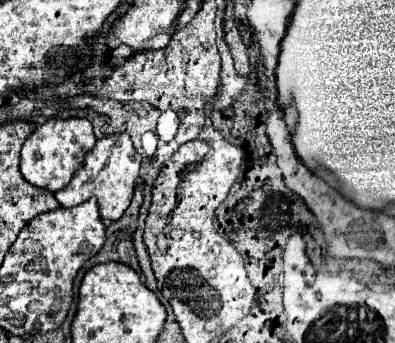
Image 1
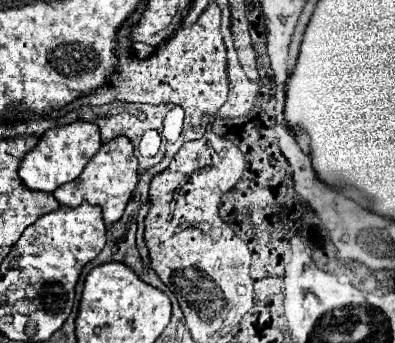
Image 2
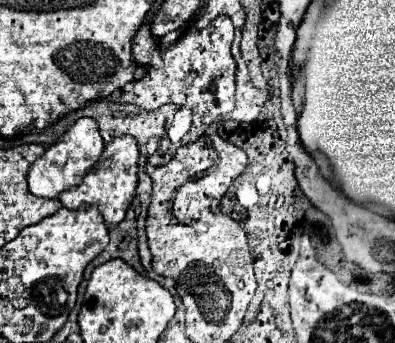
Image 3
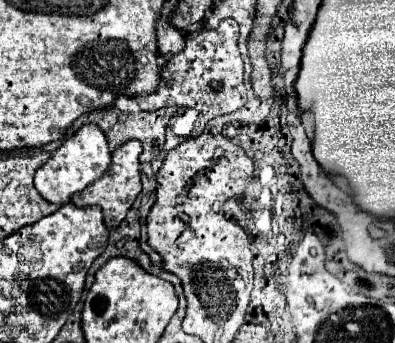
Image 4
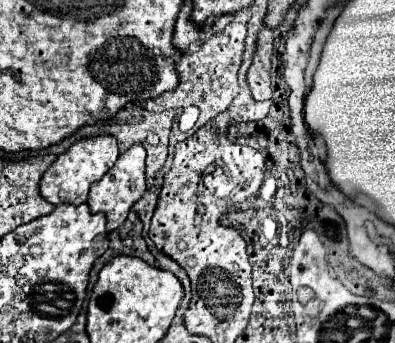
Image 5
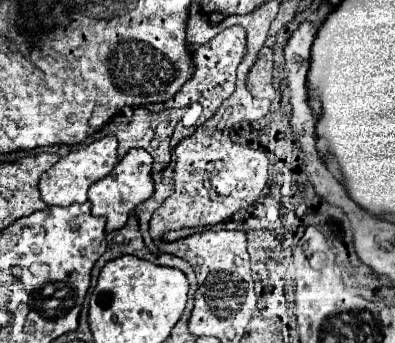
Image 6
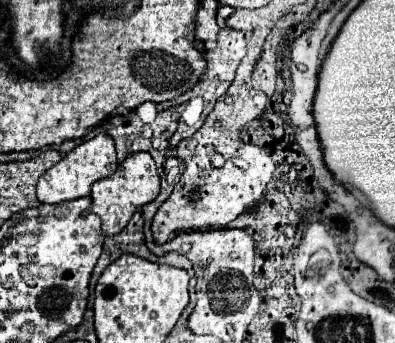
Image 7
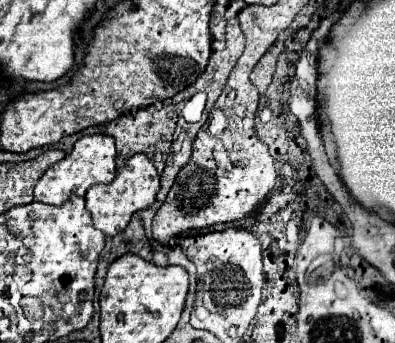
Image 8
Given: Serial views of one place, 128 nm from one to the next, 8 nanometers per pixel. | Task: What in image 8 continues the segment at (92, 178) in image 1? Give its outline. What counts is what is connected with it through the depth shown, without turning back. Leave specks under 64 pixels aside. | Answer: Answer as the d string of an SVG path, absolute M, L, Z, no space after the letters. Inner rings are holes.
M136 154L118 170L116 178L110 184L94 184L86 192L86 208L92 214L94 226L98 230L102 230L106 236L116 236L128 226L134 212L148 208L156 200L158 190L160 190L160 176L154 164L146 154Z

